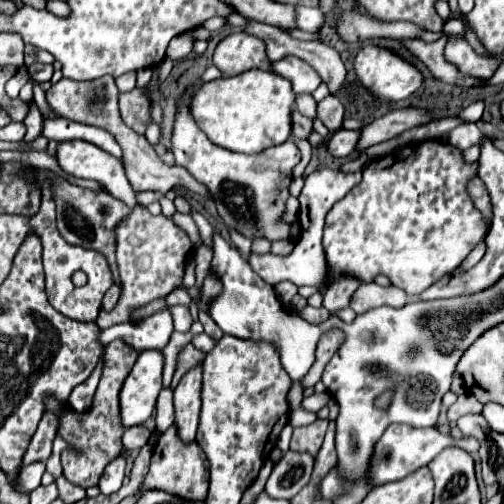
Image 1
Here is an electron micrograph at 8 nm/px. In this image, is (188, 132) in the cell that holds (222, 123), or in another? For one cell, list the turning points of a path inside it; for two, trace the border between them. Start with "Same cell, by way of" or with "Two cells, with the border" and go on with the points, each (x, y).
Two cells, with the border (188, 101), (190, 112), (193, 114), (197, 127), (205, 133), (211, 143), (223, 149), (244, 154), (261, 153), (266, 148), (280, 145), (291, 137)

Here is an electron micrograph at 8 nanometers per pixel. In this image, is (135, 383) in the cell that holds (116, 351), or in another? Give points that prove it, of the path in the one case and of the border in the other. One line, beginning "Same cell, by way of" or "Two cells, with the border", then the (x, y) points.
Two cells, with the border (126, 430), (121, 423), (119, 395), (127, 375), (129, 375), (135, 361), (137, 361), (138, 352)

